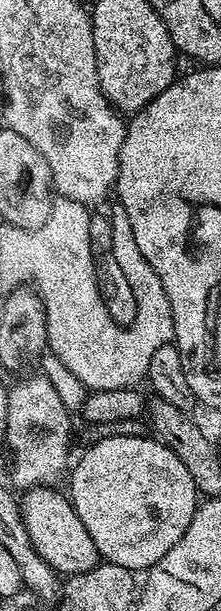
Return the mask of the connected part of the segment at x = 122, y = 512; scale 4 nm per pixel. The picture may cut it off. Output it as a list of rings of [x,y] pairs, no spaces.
[[[148,434],[140,435],[139,437],[107,437],[106,439],[96,440],[82,453],[81,460],[77,464],[76,462],[72,464],[71,474],[67,479],[68,483],[68,499],[73,502],[75,513],[79,513],[79,521],[83,521],[83,526],[87,528],[87,533],[91,533],[91,541],[95,541],[98,556],[106,563],[123,565],[123,569],[134,573],[148,572],[169,549],[174,548],[175,543],[186,533],[187,527],[191,524],[192,515],[197,511],[199,504],[197,486],[195,481],[191,481],[191,473],[187,473],[183,461],[179,461],[179,457],[175,457],[175,453],[166,443],[162,443],[160,439],[150,437]]]

